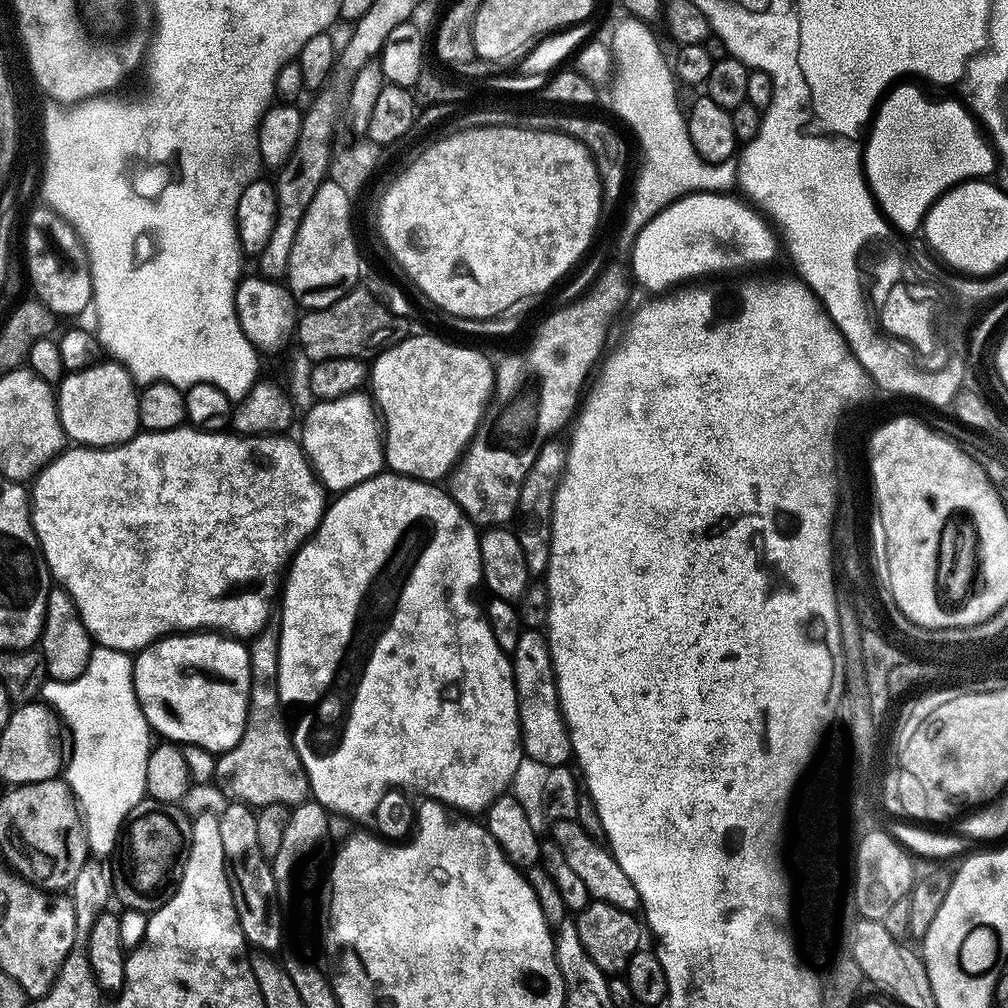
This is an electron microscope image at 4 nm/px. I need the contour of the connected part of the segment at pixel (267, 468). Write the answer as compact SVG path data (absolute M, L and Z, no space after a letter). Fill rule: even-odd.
M181 426L179 428L171 428L170 430L162 430L161 432L146 432L141 430L137 432L133 440L127 440L125 444L115 444L112 448L89 448L87 446L65 447L59 456L53 458L41 472L36 473L30 484L30 503L32 505L32 525L34 526L34 534L40 543L40 552L48 564L48 571L51 572L53 581L70 594L70 598L74 602L74 606L78 610L78 614L82 618L86 630L99 647L135 654L139 652L140 649L145 648L147 644L152 644L156 640L163 640L164 637L169 634L187 634L197 630L215 630L217 633L227 634L233 638L251 638L259 634L259 632L266 627L269 623L268 615L270 615L271 612L273 615L274 612L274 601L278 596L278 585L281 583L282 573L287 569L296 551L298 551L301 546L307 542L308 537L316 531L316 527L318 527L320 520L324 517L326 507L326 499L324 500L324 496L326 497L326 489L324 485L320 483L313 465L309 464L307 456L304 455L303 447L301 447L295 439L292 441L290 437L291 435L288 434L242 436L232 430L204 432L200 428L193 428L191 426Z

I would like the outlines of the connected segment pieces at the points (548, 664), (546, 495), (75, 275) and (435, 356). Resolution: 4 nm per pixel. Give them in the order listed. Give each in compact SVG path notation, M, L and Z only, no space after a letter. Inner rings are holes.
M540 630L521 631L518 646L514 646L510 659L520 715L520 742L524 745L525 757L536 764L544 764L545 769L567 765L573 759L572 743L560 709L560 695L556 689L547 635Z
M556 443L543 444L538 450L538 458L534 458L534 466L530 466L526 478L520 483L520 501L516 503L518 519L515 521L514 531L522 546L522 558L526 558L526 566L532 574L536 572L543 574L548 570L554 494L566 467L565 445Z
M36 206L32 213L28 216L28 229L24 232L24 256L28 259L28 280L32 283L35 299L40 303L47 306L51 312L56 313L57 317L64 318L64 316L76 316L79 312L89 311L92 303L92 271L88 265L88 255L84 252L84 243L80 241L80 236L76 231L69 226L68 223L61 218L57 212L53 212L51 208L47 206Z
M410 334L391 348L385 348L370 364L370 395L382 417L385 465L400 476L443 481L443 476L445 479L451 473L472 440L491 399L495 381L493 361L488 361L476 348L451 344L440 336Z

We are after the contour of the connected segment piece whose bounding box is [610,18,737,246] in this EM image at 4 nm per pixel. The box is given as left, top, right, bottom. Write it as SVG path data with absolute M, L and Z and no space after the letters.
M627 18L616 29L610 45L614 65L610 81L612 108L628 123L629 130L640 143L640 173L636 176L632 201L620 228L620 240L624 246L631 246L642 226L676 200L695 192L728 194L737 187L735 159L711 164L700 157L698 150L694 150L688 117L685 109L680 109L680 100L676 97L678 81L673 65L669 57L668 60L664 57L655 34L648 28L651 27L643 20Z

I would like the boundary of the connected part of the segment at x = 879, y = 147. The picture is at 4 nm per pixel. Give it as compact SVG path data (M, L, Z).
M912 82L895 85L882 99L871 121L864 149L864 174L877 207L897 231L907 234L923 225L924 217L939 197L957 184L987 179L998 166L991 143L983 136L975 117L957 99L932 100Z

